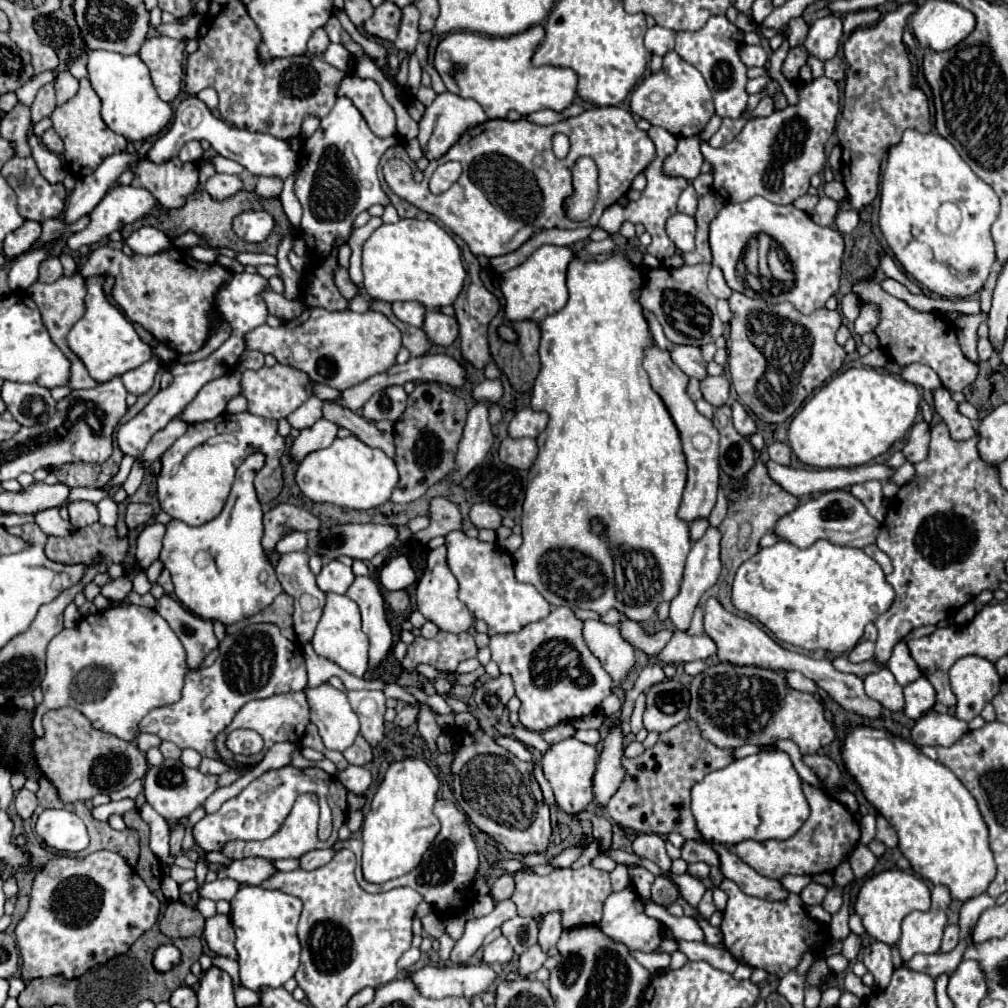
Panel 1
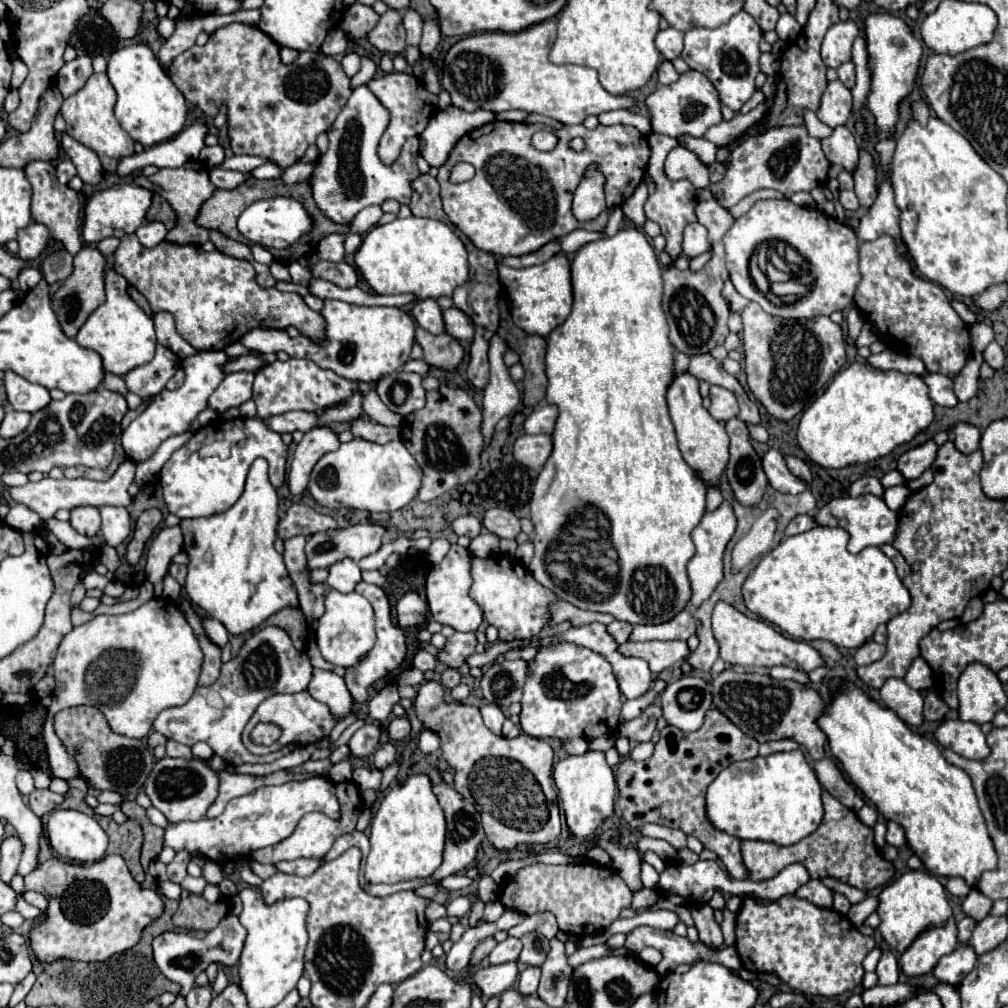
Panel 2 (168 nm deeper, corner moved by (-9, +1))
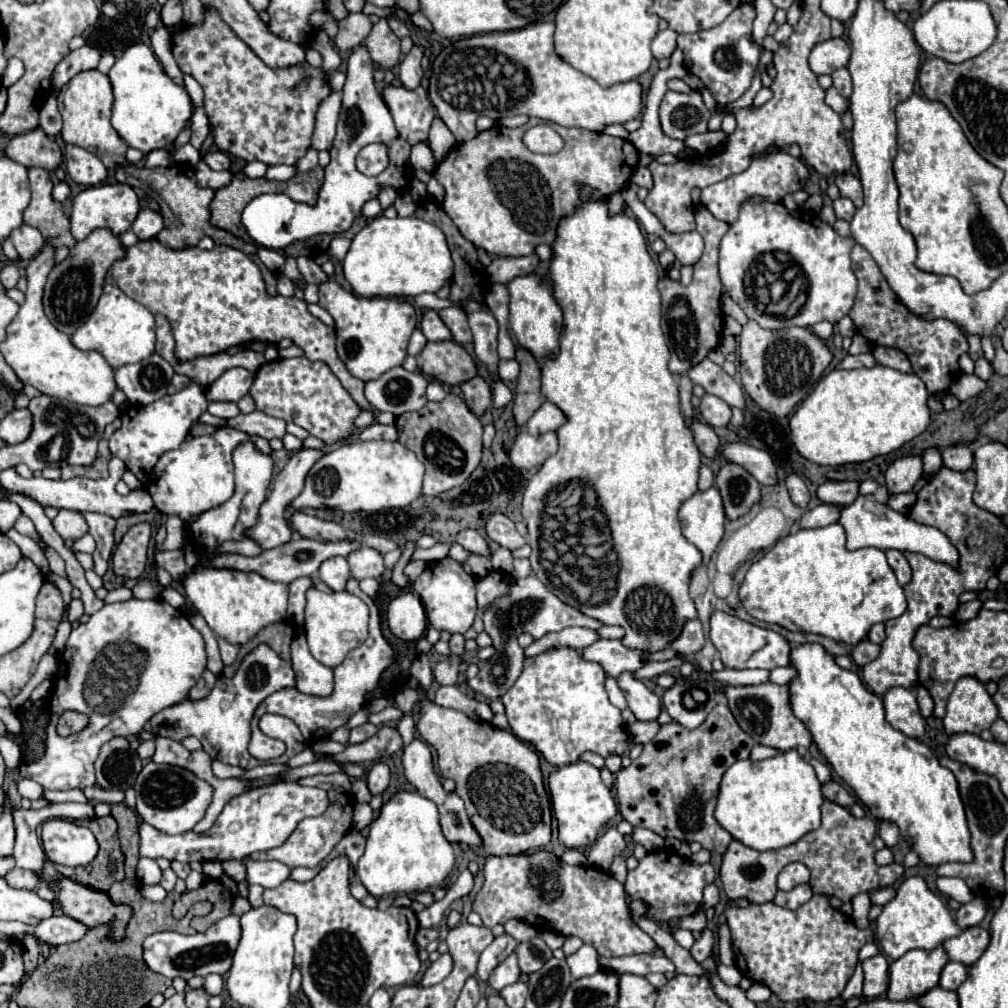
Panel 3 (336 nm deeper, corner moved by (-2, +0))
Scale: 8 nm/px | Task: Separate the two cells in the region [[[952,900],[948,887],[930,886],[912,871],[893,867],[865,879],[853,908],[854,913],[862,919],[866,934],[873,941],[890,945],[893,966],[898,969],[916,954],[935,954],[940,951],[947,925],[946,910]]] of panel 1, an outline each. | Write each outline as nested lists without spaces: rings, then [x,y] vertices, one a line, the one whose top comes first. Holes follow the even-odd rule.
[[[897,868],[879,871],[865,879],[854,903],[854,913],[862,919],[866,934],[873,941],[890,945],[894,969],[905,965],[899,954],[898,941],[901,938],[901,924],[904,917],[914,911],[926,912],[931,907],[931,886],[925,879],[912,871]]]
[[[931,886],[931,907],[926,912],[914,911],[904,917],[899,954],[904,963],[916,954],[935,954],[940,951],[942,937],[947,925],[946,910],[953,898],[948,887]]]

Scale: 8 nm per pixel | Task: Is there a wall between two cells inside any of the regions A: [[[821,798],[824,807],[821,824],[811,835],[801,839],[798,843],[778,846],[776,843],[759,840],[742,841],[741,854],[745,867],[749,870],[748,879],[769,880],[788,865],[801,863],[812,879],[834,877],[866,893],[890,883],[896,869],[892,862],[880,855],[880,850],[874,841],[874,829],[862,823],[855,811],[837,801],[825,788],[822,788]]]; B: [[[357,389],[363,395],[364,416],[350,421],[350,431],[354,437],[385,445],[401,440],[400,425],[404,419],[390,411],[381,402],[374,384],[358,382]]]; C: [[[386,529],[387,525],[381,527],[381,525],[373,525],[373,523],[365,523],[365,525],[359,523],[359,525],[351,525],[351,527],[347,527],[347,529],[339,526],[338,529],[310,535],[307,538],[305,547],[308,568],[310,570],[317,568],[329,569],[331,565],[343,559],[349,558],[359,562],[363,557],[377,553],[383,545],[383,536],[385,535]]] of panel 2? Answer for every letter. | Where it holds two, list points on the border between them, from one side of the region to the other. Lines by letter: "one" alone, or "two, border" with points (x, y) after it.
A: one
B: two, border (365, 415), (386, 426), (399, 427)
C: one

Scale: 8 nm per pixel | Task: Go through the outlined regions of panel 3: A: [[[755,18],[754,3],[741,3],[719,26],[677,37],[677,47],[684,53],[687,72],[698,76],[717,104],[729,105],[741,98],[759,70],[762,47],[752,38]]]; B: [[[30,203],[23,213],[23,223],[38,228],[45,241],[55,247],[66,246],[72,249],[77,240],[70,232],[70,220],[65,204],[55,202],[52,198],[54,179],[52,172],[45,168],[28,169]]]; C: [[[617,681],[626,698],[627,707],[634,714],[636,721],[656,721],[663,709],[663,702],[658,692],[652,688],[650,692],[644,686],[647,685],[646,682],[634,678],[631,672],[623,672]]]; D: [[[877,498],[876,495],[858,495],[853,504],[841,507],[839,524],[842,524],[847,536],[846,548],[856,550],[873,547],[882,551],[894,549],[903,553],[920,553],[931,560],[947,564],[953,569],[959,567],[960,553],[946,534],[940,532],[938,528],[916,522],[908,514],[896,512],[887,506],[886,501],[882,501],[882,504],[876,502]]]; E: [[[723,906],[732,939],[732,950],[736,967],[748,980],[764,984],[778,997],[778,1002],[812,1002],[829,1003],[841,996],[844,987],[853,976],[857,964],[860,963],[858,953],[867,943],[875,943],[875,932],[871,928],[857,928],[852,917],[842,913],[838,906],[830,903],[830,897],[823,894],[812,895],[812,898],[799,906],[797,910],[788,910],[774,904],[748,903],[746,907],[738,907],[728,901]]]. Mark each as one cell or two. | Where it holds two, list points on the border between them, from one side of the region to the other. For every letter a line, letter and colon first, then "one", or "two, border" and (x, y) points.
A: one
B: one
C: one
D: one
E: one

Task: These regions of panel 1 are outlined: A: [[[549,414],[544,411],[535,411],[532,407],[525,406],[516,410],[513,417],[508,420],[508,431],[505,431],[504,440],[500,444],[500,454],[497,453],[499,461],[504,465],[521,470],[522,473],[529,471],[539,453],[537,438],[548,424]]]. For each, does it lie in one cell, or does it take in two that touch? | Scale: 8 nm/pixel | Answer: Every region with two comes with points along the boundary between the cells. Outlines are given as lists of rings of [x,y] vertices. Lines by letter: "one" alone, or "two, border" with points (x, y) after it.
A: two, border (506, 435), (520, 437), (534, 438)

